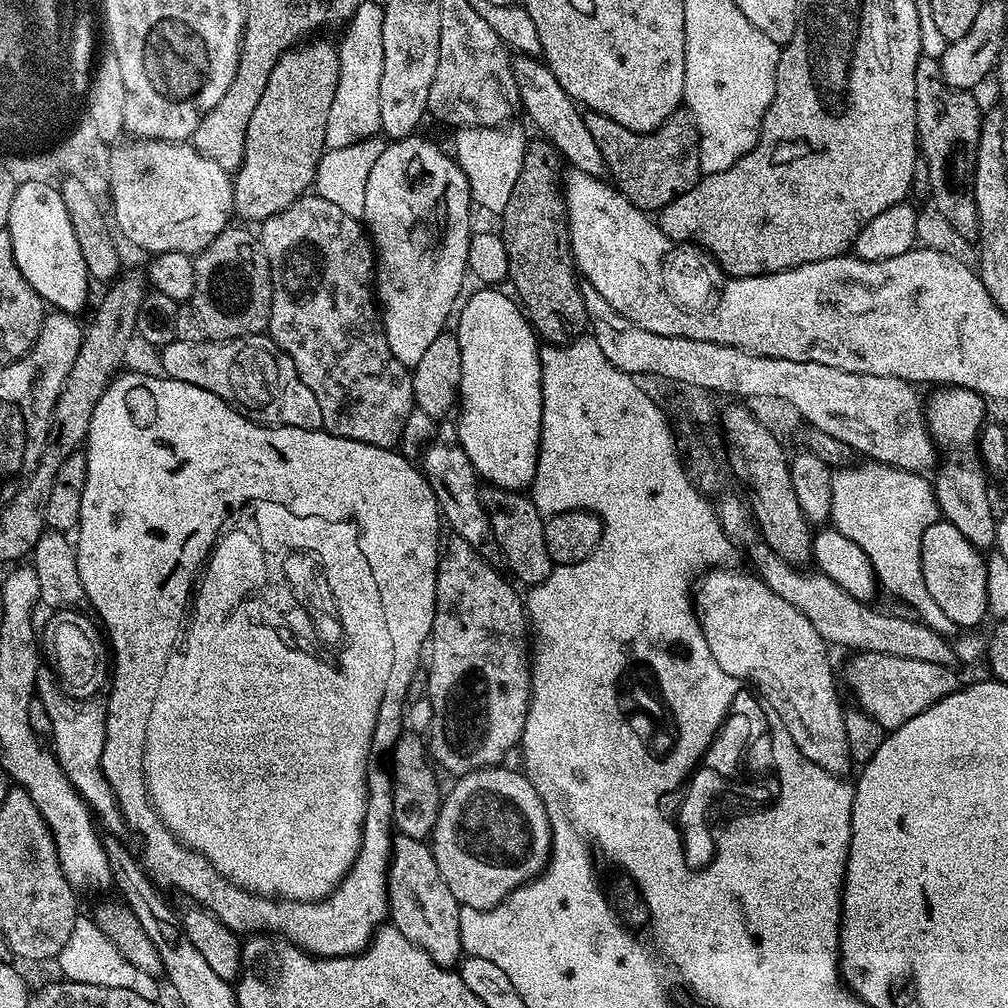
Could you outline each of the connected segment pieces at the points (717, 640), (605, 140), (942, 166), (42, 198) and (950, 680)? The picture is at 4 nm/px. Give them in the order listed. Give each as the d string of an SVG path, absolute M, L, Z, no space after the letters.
M716 566L701 575L700 589L694 592L696 617L700 620L706 646L710 646L710 654L714 654L714 662L718 662L726 674L759 693L764 703L775 710L778 718L782 718L782 726L786 726L802 755L834 776L847 777L854 763L847 746L844 726L846 712L844 708L840 709L840 696L836 693L838 676L832 673L832 660L828 657L830 645L824 641L822 634L818 634L818 630L814 630L810 618L806 618L802 610L794 610L786 598L778 598L778 594L774 594L774 590L770 590L770 586L766 586L759 576L727 572L726 569Z
M588 110L583 113L586 122L586 130L590 130L590 138L598 144L598 150L604 159L607 175L612 175L611 183L616 192L625 196L635 208L641 208L644 212L652 214L666 207L675 196L681 196L689 192L701 178L700 170L700 135L696 132L696 123L692 121L687 111L678 110L670 119L657 128L654 132L631 132L626 126L618 126L610 118L602 114Z
M921 55L918 66L914 70L914 98L916 99L916 138L918 152L922 157L922 164L928 167L928 184L932 187L930 200L938 204L938 210L953 230L962 234L963 238L975 241L980 234L978 226L978 210L974 202L974 194L971 187L965 182L971 181L972 171L976 165L976 151L978 150L978 138L980 137L980 121L982 119L982 107L972 97L971 91L963 88L951 88L944 80L940 72L940 61L935 55Z
M46 181L17 184L7 230L12 239L14 262L18 270L22 270L22 278L34 286L45 305L61 312L80 314L88 300L90 277L59 187Z
M861 652L852 658L844 668L844 676L842 672L843 683L845 680L849 690L856 695L855 703L859 710L884 730L910 722L910 718L922 714L922 710L934 706L934 702L946 698L958 687L953 669L943 664L918 662L877 652Z

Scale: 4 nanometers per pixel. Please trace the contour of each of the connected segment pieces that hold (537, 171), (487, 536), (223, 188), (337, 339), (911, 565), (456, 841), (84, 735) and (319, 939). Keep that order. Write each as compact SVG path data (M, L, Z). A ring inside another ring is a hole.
M536 138L524 150L524 169L514 182L514 194L506 202L499 234L506 246L508 280L516 287L522 305L537 337L552 346L571 344L589 331L588 311L578 281L578 269L572 259L568 241L568 213L561 192L562 172L556 167L562 157L553 144Z
M432 442L423 449L423 460L422 471L428 480L430 490L436 499L436 505L440 507L447 527L449 524L456 531L453 533L459 539L470 542L470 546L485 560L489 562L499 561L501 559L500 548L496 545L488 515L480 500L482 481L476 475L470 458L466 458L466 454L460 449L459 444Z
M136 138L136 139L133 139L133 141L134 141L133 144L121 143L119 146L116 146L116 147L121 146L121 148L114 149L113 152L110 154L108 152L106 156L106 165L107 165L107 191L106 192L108 196L112 195L112 212L110 208L110 216L111 216L111 219L114 221L115 227L118 229L118 232L119 232L118 227L120 227L121 233L119 232L119 235L121 237L123 237L122 235L124 235L125 238L128 239L129 242L132 243L134 247L141 248L142 251L148 252L147 254L155 254L158 252L187 252L189 254L195 254L202 251L202 249L204 249L207 244L209 244L210 242L214 242L214 238L216 237L216 235L219 234L219 232L223 232L225 228L229 227L230 220L228 220L228 215L231 217L234 212L234 209L232 207L232 186L234 183L233 177L222 166L218 166L218 162L214 162L210 158L206 158L203 154L199 152L199 150L197 150L197 148L192 147L191 143L177 142L174 140L145 140L143 138Z
M305 194L295 200L286 210L279 212L277 216L263 221L259 228L260 246L266 254L268 265L272 271L272 313L268 319L266 332L272 337L272 341L291 358L302 382L306 382L306 386L310 386L314 398L318 398L318 406L322 406L322 418L324 419L323 431L329 432L331 436L350 438L354 442L366 442L370 446L395 449L401 443L406 420L414 409L412 373L405 364L398 362L398 358L394 358L391 350L388 349L382 316L378 311L378 300L374 295L374 249L365 225L359 220L342 214L342 210L338 210L338 206L332 205L331 202L326 202L326 198L315 194Z
M860 462L857 468L844 468L832 477L832 488L840 488L840 496L848 492L848 504L840 504L840 508L832 508L830 517L834 528L841 532L851 542L856 542L865 551L872 564L875 577L881 589L890 595L897 596L904 604L909 604L915 615L927 624L933 632L947 633L953 627L950 618L938 610L938 602L926 590L926 578L922 578L922 562L920 561L920 547L922 534L936 520L941 519L940 508L936 504L936 494L931 483L924 481L925 477L918 472L907 472L901 468L891 468L888 464L875 462Z
M508 767L480 768L459 777L449 792L447 789L440 806L434 831L438 870L442 870L446 886L450 886L450 894L466 908L486 910L498 906L515 888L539 876L552 854L552 821L544 809L544 800L523 771Z
M74 698L65 702L61 708L50 710L48 717L52 727L50 741L52 740L53 746L51 747L66 778L75 786L77 794L84 799L84 803L94 813L95 819L101 825L104 823L109 833L120 834L126 828L124 817L120 815L120 807L114 798L114 790L110 790L110 782L106 782L102 770L108 713L104 710L96 712L95 706L97 707L95 703L87 699Z
M391 832L360 833L360 849L352 867L336 889L323 900L308 902L308 953L312 956L354 956L363 952L376 929L388 916L388 861L392 858Z

